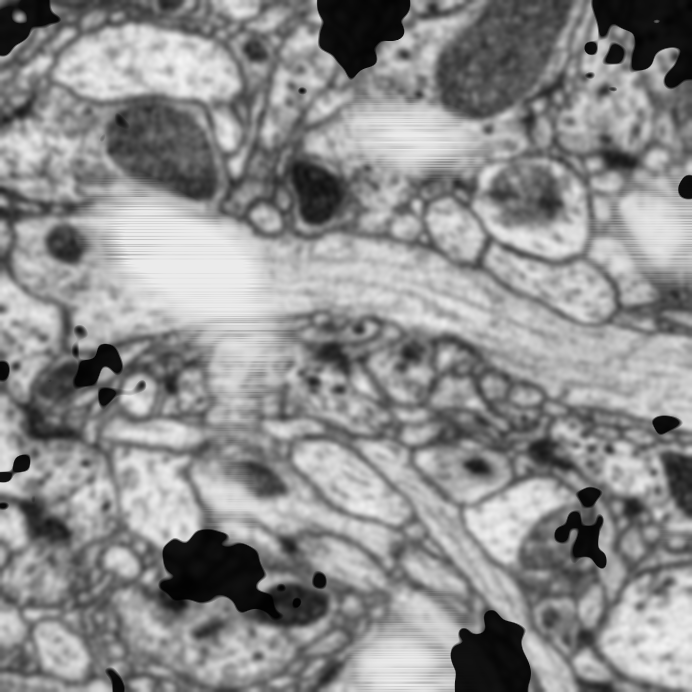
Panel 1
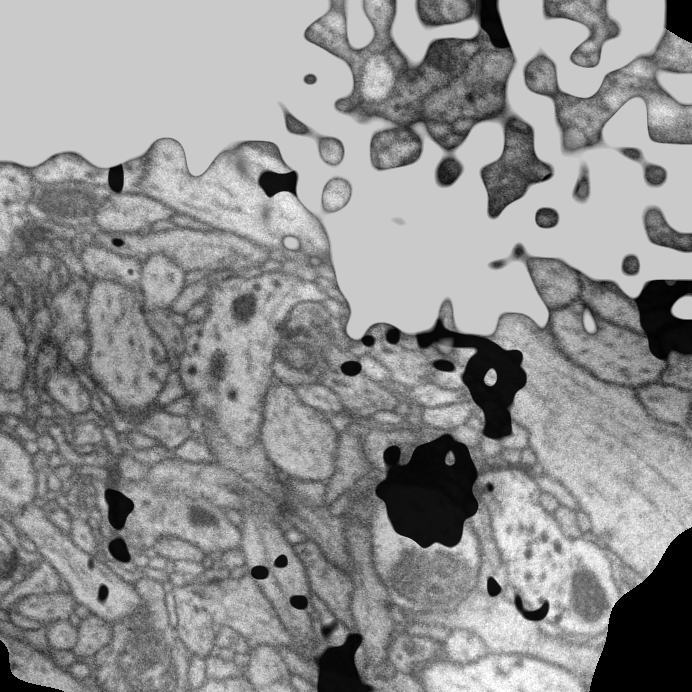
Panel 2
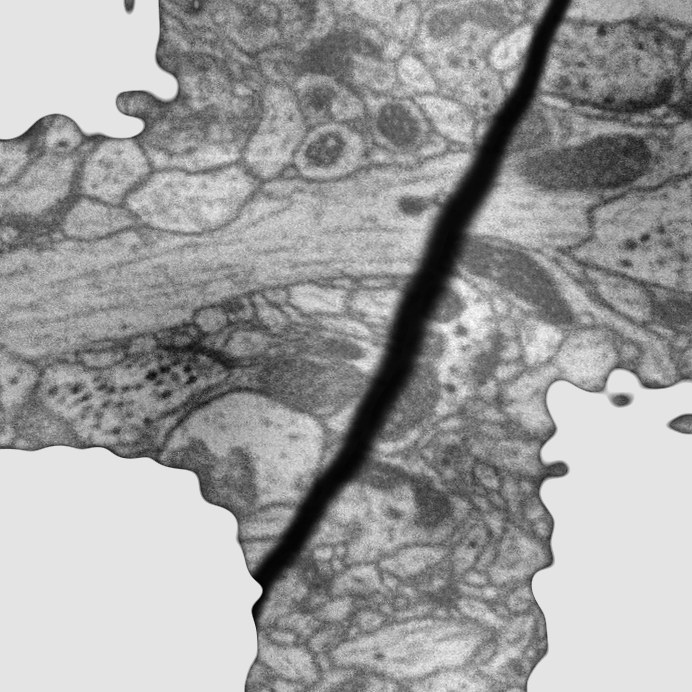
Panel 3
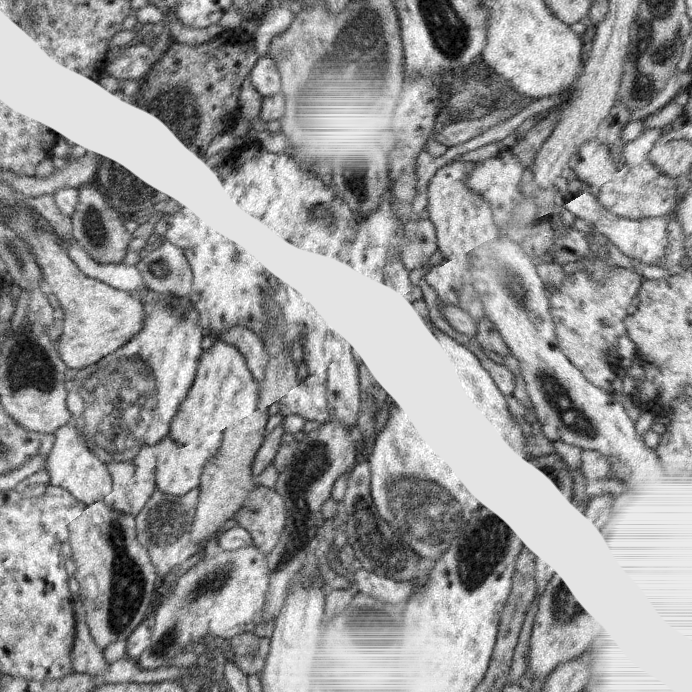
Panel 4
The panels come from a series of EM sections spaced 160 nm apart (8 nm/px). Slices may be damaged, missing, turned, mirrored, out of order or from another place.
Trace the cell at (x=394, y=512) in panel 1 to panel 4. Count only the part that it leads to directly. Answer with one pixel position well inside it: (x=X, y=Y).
(x=467, y=230)

